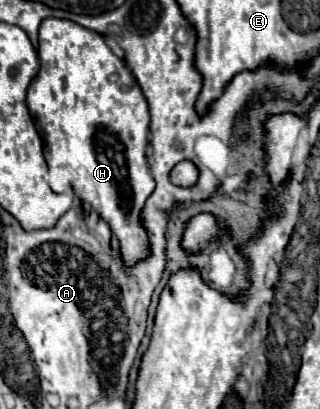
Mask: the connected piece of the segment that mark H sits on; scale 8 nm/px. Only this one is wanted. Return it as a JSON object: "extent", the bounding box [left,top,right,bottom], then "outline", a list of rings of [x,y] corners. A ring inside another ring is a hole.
{"extent":[28,18,154,264],"outline":[[[44,18],[38,30],[38,58],[40,70],[28,88],[28,108],[44,134],[44,156],[52,178],[72,184],[78,200],[98,212],[110,226],[120,244],[126,264],[134,264],[148,256],[146,230],[140,226],[140,210],[154,190],[154,180],[148,170],[146,144],[150,132],[150,112],[146,98],[136,82],[132,70],[118,58],[106,40],[72,20]]]}

